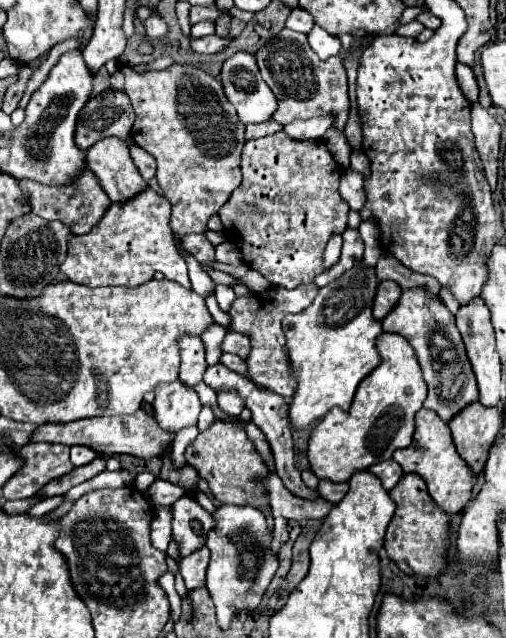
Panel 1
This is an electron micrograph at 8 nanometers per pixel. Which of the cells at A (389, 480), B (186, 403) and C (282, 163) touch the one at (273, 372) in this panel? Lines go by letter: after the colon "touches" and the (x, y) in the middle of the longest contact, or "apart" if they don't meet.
A: apart
B: apart
C: touches (293, 287)

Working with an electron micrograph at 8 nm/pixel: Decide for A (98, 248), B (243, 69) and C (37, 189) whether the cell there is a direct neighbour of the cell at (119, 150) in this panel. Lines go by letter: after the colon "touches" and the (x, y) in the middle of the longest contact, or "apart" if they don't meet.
A: touches (130, 196)
B: apart
C: touches (100, 183)

